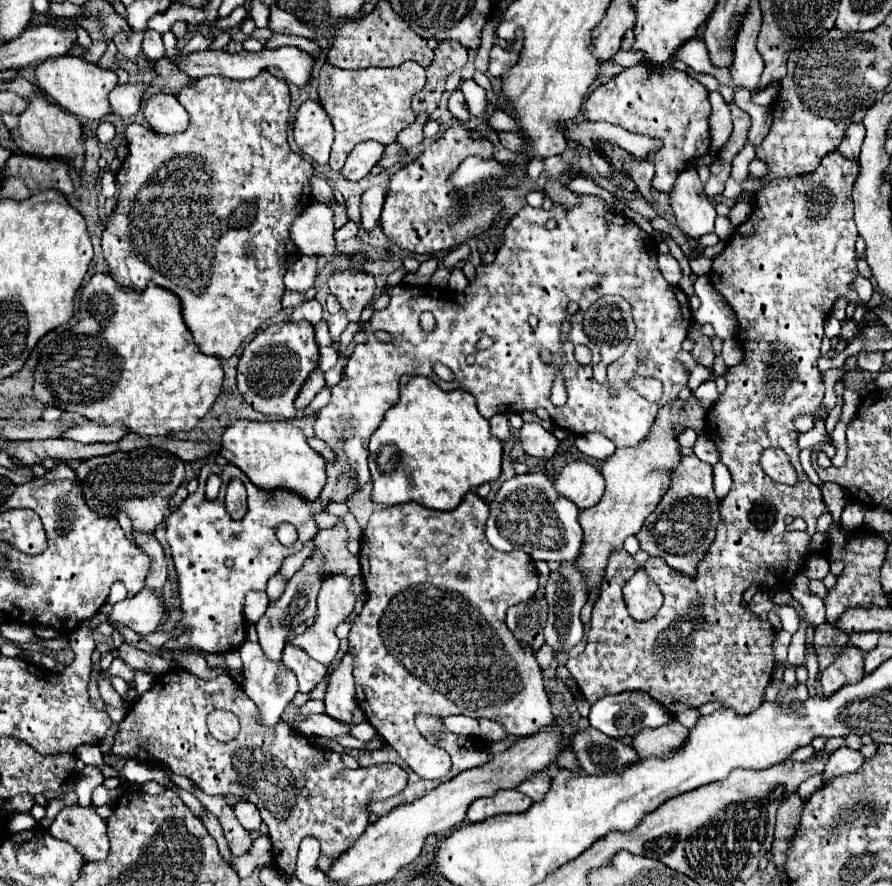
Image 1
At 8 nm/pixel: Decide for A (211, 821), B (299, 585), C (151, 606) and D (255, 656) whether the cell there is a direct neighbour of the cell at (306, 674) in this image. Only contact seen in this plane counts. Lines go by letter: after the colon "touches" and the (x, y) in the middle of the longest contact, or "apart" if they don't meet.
A: apart
B: touches (282, 652)
C: apart
D: touches (292, 673)

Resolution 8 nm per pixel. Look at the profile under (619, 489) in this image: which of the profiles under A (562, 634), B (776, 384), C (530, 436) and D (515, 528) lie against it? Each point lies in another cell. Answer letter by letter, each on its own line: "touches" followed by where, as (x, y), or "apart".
A: touches (584, 573)
B: touches (606, 566)
C: apart
D: touches (583, 536)

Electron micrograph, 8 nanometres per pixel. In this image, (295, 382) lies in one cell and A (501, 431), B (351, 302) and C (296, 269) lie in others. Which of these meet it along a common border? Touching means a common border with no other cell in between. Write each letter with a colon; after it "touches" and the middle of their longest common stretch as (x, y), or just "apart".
A: apart
B: apart
C: apart

